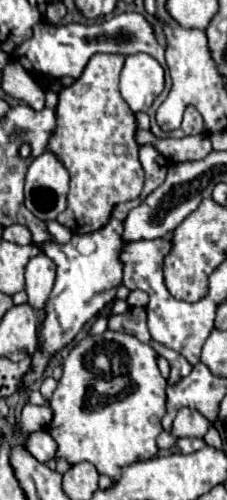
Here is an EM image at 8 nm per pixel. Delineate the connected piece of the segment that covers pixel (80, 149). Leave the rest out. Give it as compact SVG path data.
M94 54L84 68L82 76L72 84L58 92L58 128L50 138L48 150L54 152L70 172L70 194L68 208L58 216L58 222L70 228L74 234L92 234L100 230L112 216L112 208L120 202L134 200L142 192L144 170L138 160L140 146L136 142L136 116L124 102L118 90L120 72L124 66L124 58L116 54Z

